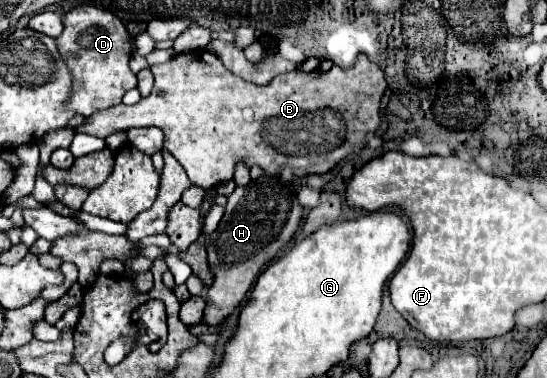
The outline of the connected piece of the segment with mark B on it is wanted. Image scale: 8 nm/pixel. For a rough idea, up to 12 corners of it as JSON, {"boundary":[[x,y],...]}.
{"boundary":[[210,51],[74,131],[160,127],[190,181],[326,173],[380,127],[386,79],[236,77]]}

